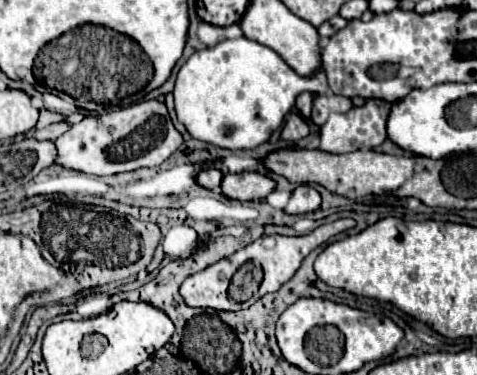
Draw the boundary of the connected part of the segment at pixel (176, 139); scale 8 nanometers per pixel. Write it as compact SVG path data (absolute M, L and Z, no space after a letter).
M143 101L143 103L135 103L131 107L113 109L103 115L87 115L83 121L71 125L69 131L65 131L53 143L57 149L55 163L61 165L63 169L75 169L75 171L91 173L91 175L115 175L115 173L123 173L123 171L135 171L141 167L161 165L169 155L173 155L179 149L179 145L183 143L183 137L173 127L169 113L167 113L167 107L163 103Z

